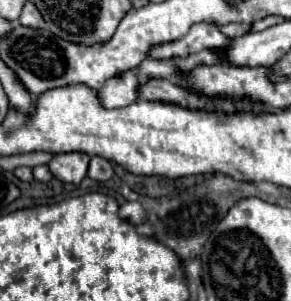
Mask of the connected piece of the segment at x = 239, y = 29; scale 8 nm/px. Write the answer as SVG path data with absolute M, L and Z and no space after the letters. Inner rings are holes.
M230 22L230 24L222 26L222 32L230 38L238 38L238 36L248 34L250 28L252 28L252 22Z

